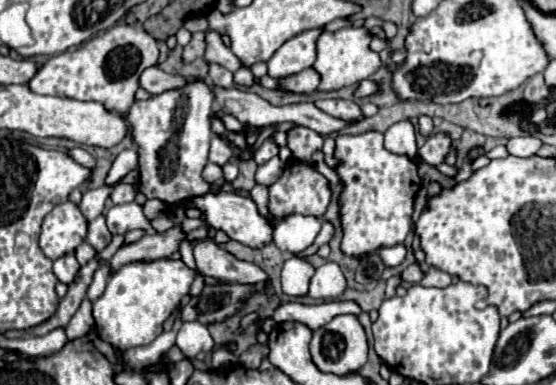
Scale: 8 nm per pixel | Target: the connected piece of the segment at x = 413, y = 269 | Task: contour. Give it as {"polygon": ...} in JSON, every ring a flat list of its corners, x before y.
{"polygon":[[412,264,412,266,408,266,400,276,402,276,402,282,406,282,406,284,418,284,424,274,420,272,418,264]]}

